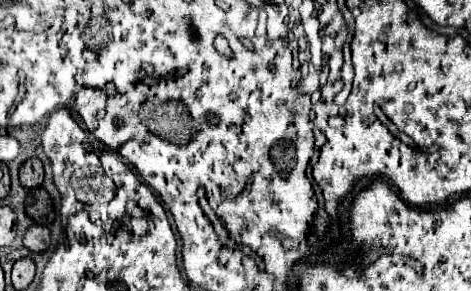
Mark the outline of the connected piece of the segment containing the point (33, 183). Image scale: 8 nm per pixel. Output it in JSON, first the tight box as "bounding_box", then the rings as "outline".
{"bounding_box":[20,158,44,188],"outline":[[[30,158],[20,166],[20,182],[24,188],[38,188],[44,180],[44,168],[38,158]]]}

